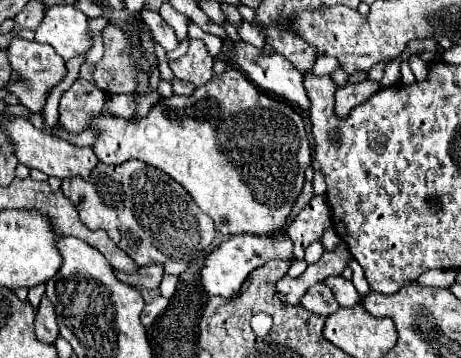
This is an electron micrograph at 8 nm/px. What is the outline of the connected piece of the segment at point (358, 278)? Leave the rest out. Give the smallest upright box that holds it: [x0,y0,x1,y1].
[347,259,371,297]

